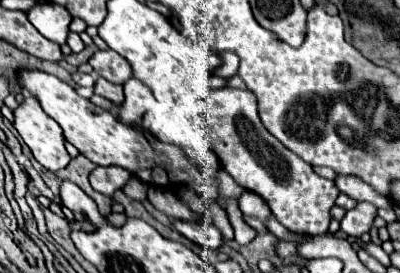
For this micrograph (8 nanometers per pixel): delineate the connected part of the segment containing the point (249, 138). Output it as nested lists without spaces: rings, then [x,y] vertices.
[[[217,88],[205,98],[205,132],[221,166],[233,180],[259,194],[271,208],[273,216],[293,232],[325,234],[329,228],[329,210],[335,204],[339,190],[333,180],[321,178],[297,154],[289,152],[275,136],[265,132],[257,114],[257,100],[249,90]]]

